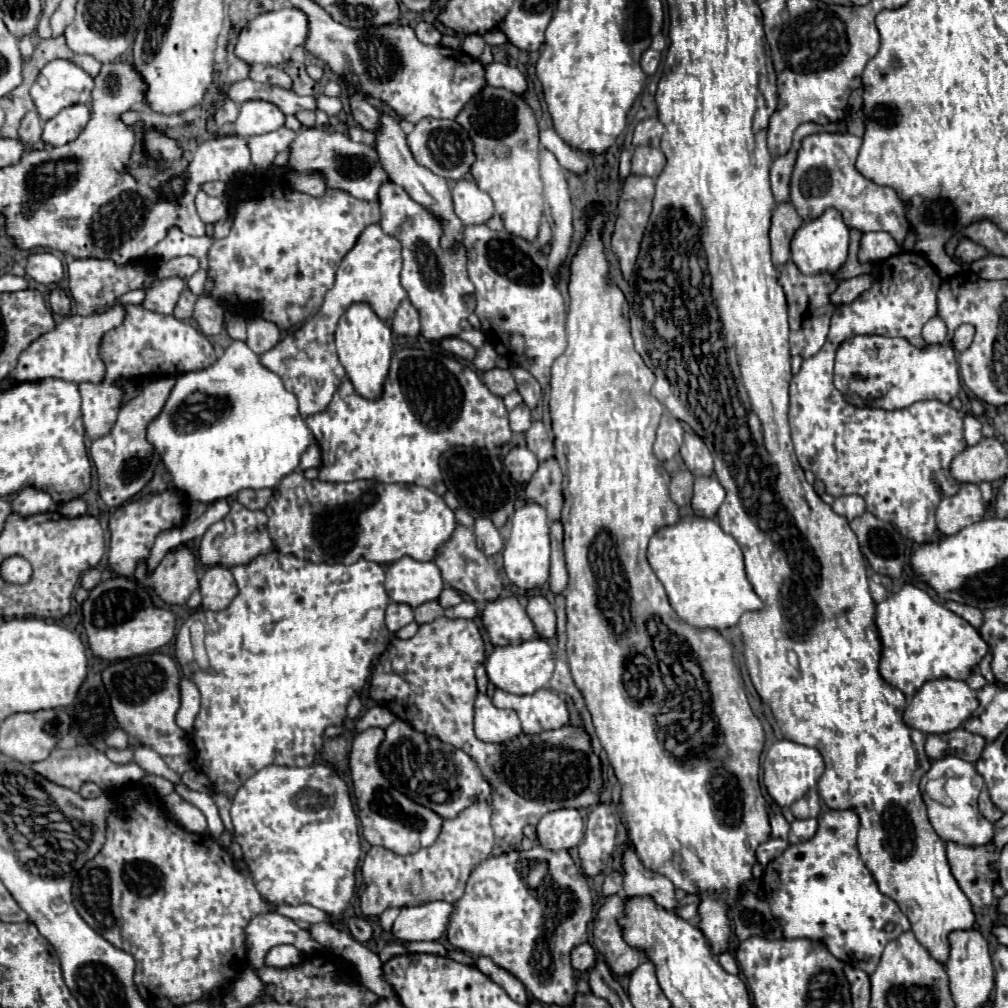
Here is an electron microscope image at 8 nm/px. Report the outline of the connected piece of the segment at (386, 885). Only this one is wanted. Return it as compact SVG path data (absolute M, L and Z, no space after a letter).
M478 800L476 804L472 804L464 812L460 812L456 818L444 820L444 828L442 828L436 844L430 848L422 848L410 856L398 856L390 850L384 850L382 846L372 846L364 858L364 864L362 864L362 876L366 882L366 890L360 896L360 908L362 908L364 916L366 914L378 916L386 908L392 908L392 906L416 906L416 904L424 904L430 900L444 900L444 902L454 904L464 894L464 884L466 884L472 868L478 862L482 862L484 858L488 858L492 852L494 830L492 830L490 818L492 818L490 802Z

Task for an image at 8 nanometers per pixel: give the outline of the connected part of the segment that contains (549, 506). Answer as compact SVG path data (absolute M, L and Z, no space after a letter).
M554 458L538 466L536 476L532 476L532 480L526 486L526 496L548 510L550 522L560 520L560 512L564 506L564 490L562 472Z

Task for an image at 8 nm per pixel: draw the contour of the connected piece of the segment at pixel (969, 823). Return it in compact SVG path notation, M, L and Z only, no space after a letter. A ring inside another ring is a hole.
M946 756L944 760L934 760L932 768L924 774L920 788L922 788L923 800L928 806L928 818L932 822L932 828L944 842L956 842L962 846L980 848L992 840L994 826L978 810L978 796L984 788L984 778L976 772L974 764L958 756ZM930 780L946 780L946 782L943 784L929 782ZM936 788L942 790L936 792Z

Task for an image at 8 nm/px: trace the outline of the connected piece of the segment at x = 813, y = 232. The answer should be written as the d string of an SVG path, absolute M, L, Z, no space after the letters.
M834 208L824 210L822 216L816 220L810 220L802 224L790 242L790 252L792 252L792 262L798 266L800 272L804 274L820 274L820 272L836 272L848 256L848 226L844 224L840 212Z

